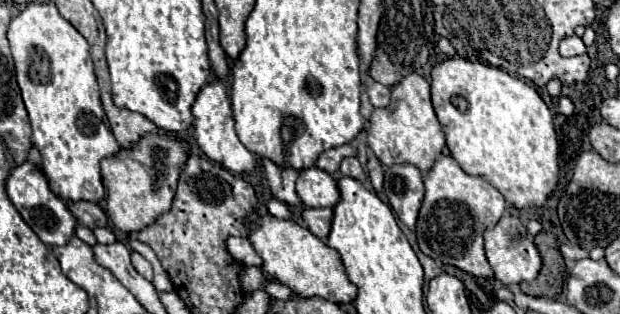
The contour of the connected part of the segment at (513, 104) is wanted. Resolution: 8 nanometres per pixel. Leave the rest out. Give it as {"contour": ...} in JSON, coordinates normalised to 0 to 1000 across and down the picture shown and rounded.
{"contour":[[[718,188],[695,226],[695,322],[727,500],[753,557],[789,576],[831,666],[869,666],[902,576],[892,366],[869,296],[821,232],[750,188]]]}

